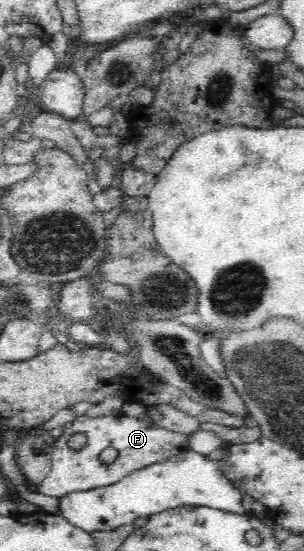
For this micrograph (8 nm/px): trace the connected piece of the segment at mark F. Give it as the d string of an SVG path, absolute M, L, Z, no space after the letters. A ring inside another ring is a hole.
M110 414L106 416L78 416L74 422L68 423L62 434L52 446L51 469L48 476L36 484L35 489L46 496L62 496L64 493L105 487L125 479L126 476L156 464L174 459L190 452L190 434L173 432L156 425L148 419L148 415L129 417L128 415ZM74 434L83 434L86 444L79 449L68 445L68 440ZM105 448L118 450L118 456L112 463L100 461L100 454Z

